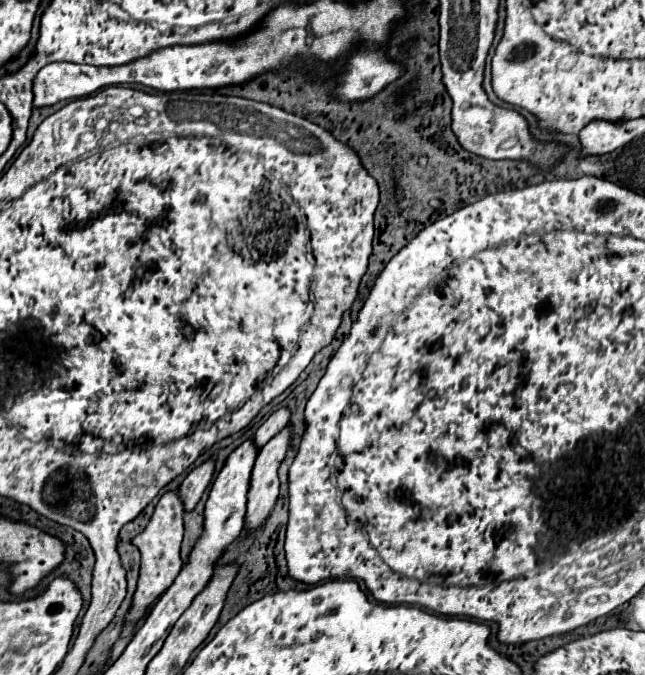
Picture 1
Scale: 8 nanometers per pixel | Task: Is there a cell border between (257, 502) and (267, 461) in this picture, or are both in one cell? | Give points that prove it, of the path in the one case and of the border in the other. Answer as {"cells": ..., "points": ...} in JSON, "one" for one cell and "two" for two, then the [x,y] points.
{"cells":"one","points":[[264,479]]}

